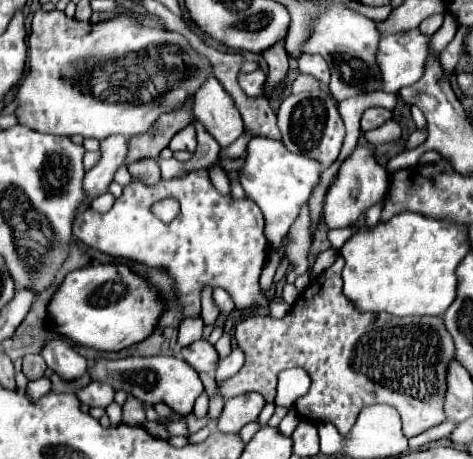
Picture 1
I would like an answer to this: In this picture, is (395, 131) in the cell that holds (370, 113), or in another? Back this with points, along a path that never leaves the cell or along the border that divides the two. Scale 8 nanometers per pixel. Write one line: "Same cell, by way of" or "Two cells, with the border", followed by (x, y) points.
Two cells, with the border (364, 133), (377, 129), (379, 128), (379, 126), (382, 126), (384, 123), (387, 123), (390, 119), (394, 118)

